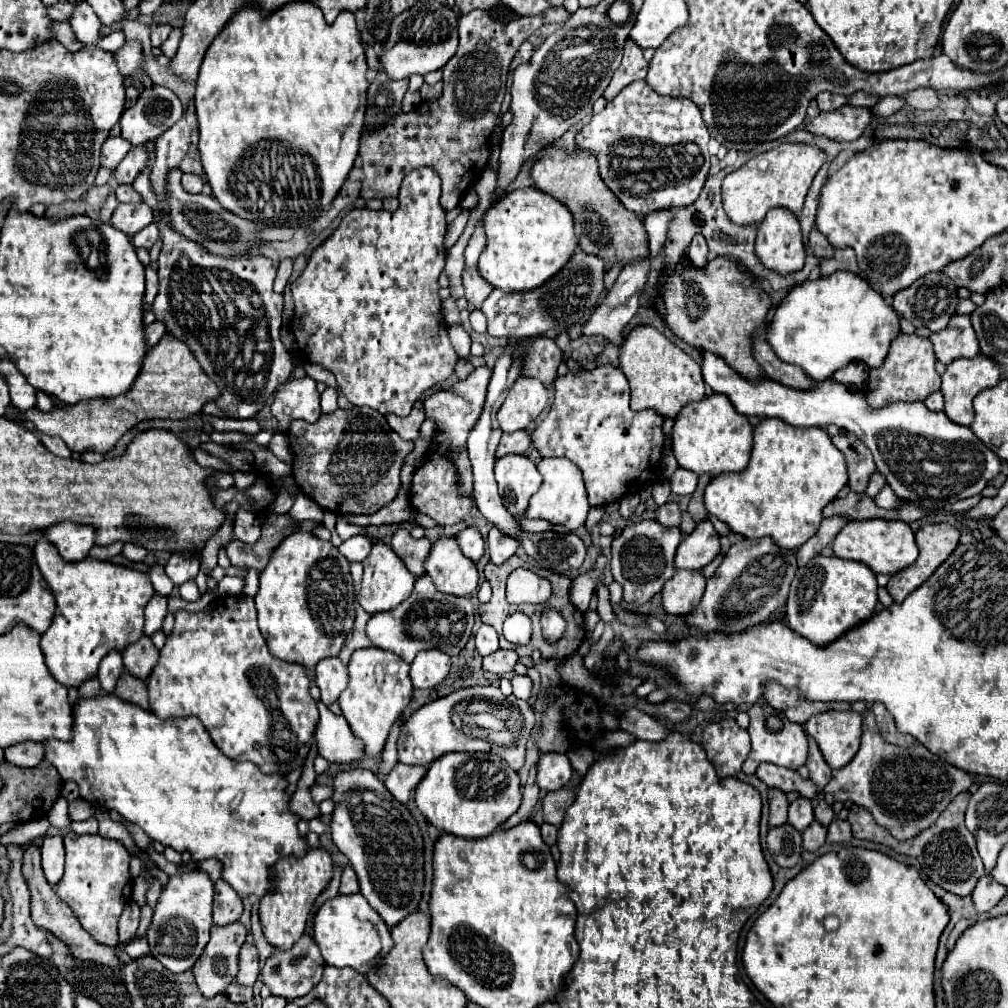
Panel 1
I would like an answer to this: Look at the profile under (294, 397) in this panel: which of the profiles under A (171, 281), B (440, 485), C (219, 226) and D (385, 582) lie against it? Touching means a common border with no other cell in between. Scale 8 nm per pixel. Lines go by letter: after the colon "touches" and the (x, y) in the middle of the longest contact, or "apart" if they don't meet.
A: touches (281, 384)
B: apart
C: apart
D: apart

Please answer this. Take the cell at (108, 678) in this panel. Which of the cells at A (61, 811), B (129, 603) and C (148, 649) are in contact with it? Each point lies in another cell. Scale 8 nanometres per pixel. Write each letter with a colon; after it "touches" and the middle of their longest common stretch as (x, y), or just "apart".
A: apart
B: touches (103, 657)
C: touches (122, 660)

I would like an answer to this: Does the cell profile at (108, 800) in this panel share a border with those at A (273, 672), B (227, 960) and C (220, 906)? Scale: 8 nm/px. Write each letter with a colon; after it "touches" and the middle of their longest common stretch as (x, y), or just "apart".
A: touches (215, 744)
B: apart
C: touches (232, 887)

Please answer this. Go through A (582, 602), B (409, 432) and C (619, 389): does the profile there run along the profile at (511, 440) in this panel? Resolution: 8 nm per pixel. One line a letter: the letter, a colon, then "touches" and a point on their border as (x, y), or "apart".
A: apart
B: apart
C: touches (530, 437)

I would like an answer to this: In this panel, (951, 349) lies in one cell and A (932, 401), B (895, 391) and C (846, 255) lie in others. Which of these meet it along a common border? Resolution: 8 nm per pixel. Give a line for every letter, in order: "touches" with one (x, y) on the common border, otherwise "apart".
A: apart
B: touches (932, 347)
C: apart

